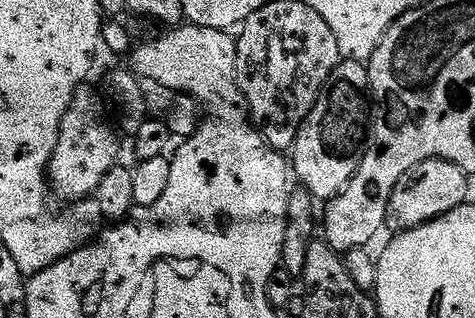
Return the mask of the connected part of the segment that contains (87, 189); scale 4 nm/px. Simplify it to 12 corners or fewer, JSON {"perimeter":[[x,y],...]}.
{"perimeter":[[82,85],[47,172],[69,199],[96,196],[121,159],[98,92]]}

